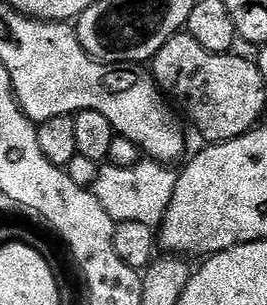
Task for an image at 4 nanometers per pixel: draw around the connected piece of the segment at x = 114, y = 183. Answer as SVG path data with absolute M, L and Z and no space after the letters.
M140 161L135 167L99 166L98 176L93 185L96 201L112 217L114 224L124 221L140 221L140 225L161 228L162 218L172 205L172 193L176 193L179 172L173 166L157 161Z

